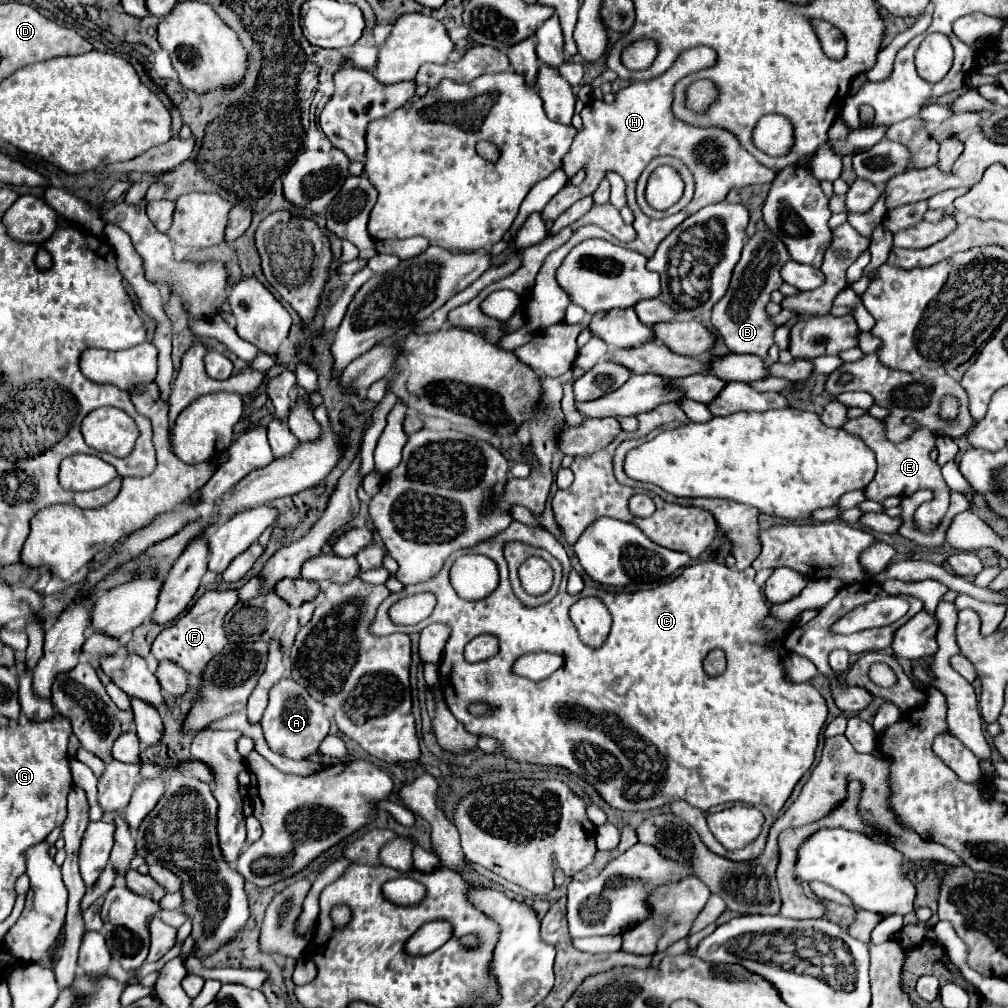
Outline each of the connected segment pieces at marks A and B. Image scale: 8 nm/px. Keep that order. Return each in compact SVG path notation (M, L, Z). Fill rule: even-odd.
M292 678L278 680L270 690L268 708L264 710L264 716L260 720L268 746L274 752L288 756L292 760L302 760L302 758L314 754L330 728L330 722L324 714L324 708L326 706L322 702L308 696L306 688L302 688Z
M760 230L748 238L742 258L734 268L730 288L726 296L712 308L712 326L718 336L734 354L754 354L768 360L768 348L774 344L774 326L768 320L764 306L770 300L770 292L780 288L780 268L788 260L788 250L780 238L770 230Z

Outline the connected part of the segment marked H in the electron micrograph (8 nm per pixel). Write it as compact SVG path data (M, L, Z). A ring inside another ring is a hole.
M696 46L696 48L684 50L678 56L678 60L672 64L672 68L666 70L662 76L658 76L650 82L630 84L628 88L624 88L622 98L616 98L612 104L606 104L602 100L588 102L586 108L580 112L582 122L584 122L584 130L576 134L574 144L570 146L570 152L562 160L562 168L568 176L574 176L580 168L586 168L586 178L580 186L570 184L560 190L554 196L554 200L550 200L546 204L546 208L542 210L542 220L554 222L576 200L594 194L594 190L598 188L604 174L608 170L614 170L626 182L628 206L636 216L636 220L634 220L636 240L626 244L626 246L630 250L638 250L640 254L650 258L656 252L658 244L680 222L684 222L688 216L692 216L694 212L698 212L704 206L722 202L730 188L738 190L738 188L744 188L744 186L750 186L750 184L772 182L776 174L770 168L762 166L754 156L750 156L730 132L720 130L720 128L694 128L694 126L688 126L688 124L676 120L670 112L672 86L680 78L684 78L692 72L714 66L714 62L716 62L716 52L712 48ZM662 154L670 154L670 156L680 158L692 170L694 180L696 180L696 192L694 192L692 202L684 210L680 210L678 214L668 216L664 220L652 220L638 208L636 198L634 198L634 188L636 188L638 176L650 164L650 160L656 158L656 156L662 156Z

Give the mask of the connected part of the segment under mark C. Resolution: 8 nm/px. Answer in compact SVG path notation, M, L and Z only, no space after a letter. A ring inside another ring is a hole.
M512 520L512 524L504 530L504 532L498 532L496 536L488 538L488 540L482 540L478 542L476 546L470 546L470 548L464 548L464 550L458 550L454 554L450 554L442 566L442 570L426 580L426 582L420 582L420 584L412 584L404 586L404 590L396 593L391 593L378 608L376 612L376 618L370 622L370 634L372 636L388 636L388 634L394 634L394 632L404 632L404 634L412 634L412 632L420 632L422 628L426 628L428 624L434 624L434 622L440 622L440 624L446 624L450 628L450 638L448 638L448 644L446 644L446 652L438 664L438 672L440 672L440 688L442 688L442 694L444 694L444 702L448 704L450 712L464 724L464 728L482 738L482 736L488 736L488 738L494 738L498 742L498 750L502 752L504 758L512 760L512 762L528 762L528 764L538 764L538 766L562 766L566 770L570 770L572 774L580 776L582 780L586 780L602 798L604 802L614 808L614 810L624 810L624 812L650 812L650 810L656 810L656 808L662 808L664 804L668 802L674 802L674 800L686 800L688 804L696 806L696 808L710 808L710 806L716 806L716 804L724 804L724 802L744 802L744 804L764 804L770 808L772 816L776 816L780 810L782 810L782 804L790 798L794 786L798 784L798 780L808 772L808 768L812 766L814 762L814 752L816 752L816 746L818 746L818 736L820 736L820 730L826 722L826 716L828 716L828 706L826 706L826 700L822 698L822 694L810 684L790 684L784 680L784 674L782 674L782 660L778 656L778 650L776 650L776 642L778 638L764 628L764 620L768 618L770 614L770 608L766 606L766 598L760 590L760 586L754 582L754 576L756 576L756 570L750 566L742 572L734 570L734 568L726 568L724 564L718 564L718 562L696 562L692 566L686 566L682 570L682 574L674 580L669 580L652 588L652 590L636 590L636 592L608 592L608 590L602 590L602 588L588 588L588 590L582 590L582 594L578 596L570 596L566 592L566 574L570 570L570 560L568 560L568 554L564 550L564 546L542 526L526 526L518 520ZM508 540L520 540L520 542L526 542L536 548L544 548L548 550L550 554L554 554L554 558L558 558L562 564L564 564L564 578L562 578L562 584L560 584L560 590L558 594L538 606L538 608L528 608L524 606L512 592L510 588L510 582L508 582L508 564L502 556L502 546L504 542ZM462 554L484 554L488 558L492 558L496 564L498 564L498 570L502 572L502 586L498 586L498 590L494 594L490 594L486 600L480 600L480 602L468 602L468 600L462 600L450 586L450 580L448 580L448 570L452 566L452 562L462 556ZM424 590L430 590L438 596L438 604L432 612L430 618L422 620L420 624L414 624L414 626L398 626L394 624L390 618L388 618L388 608L392 604L396 603L403 597L408 595L416 594L416 592L424 592ZM580 596L598 596L606 608L610 610L612 614L612 630L606 638L606 642L600 646L600 648L590 648L588 644L584 644L578 636L578 630L574 626L574 622L570 620L568 616L568 610L570 606L580 598ZM482 632L496 632L496 636L500 638L500 654L496 654L494 658L490 660L484 660L484 662L466 662L464 660L464 646L476 638L478 634ZM712 648L722 648L724 652L728 652L728 668L724 674L716 676L716 678L708 678L702 670L702 660L706 658L706 654L712 650ZM534 650L550 650L554 654L562 654L564 656L564 666L560 670L556 670L550 678L542 680L542 682L530 682L526 678L518 678L512 674L512 664L518 656L522 654L528 654L528 652L534 652ZM470 702L488 702L496 708L496 712L492 716L484 716L484 718L476 718L476 716L470 716L468 714L468 704Z

